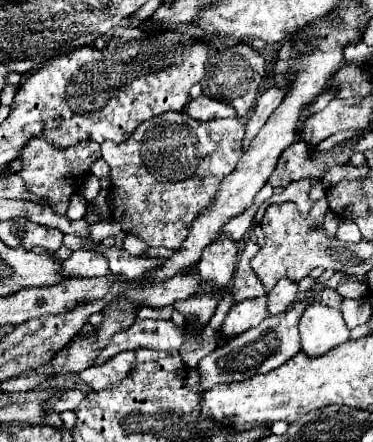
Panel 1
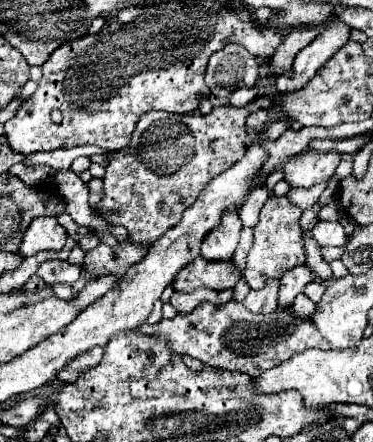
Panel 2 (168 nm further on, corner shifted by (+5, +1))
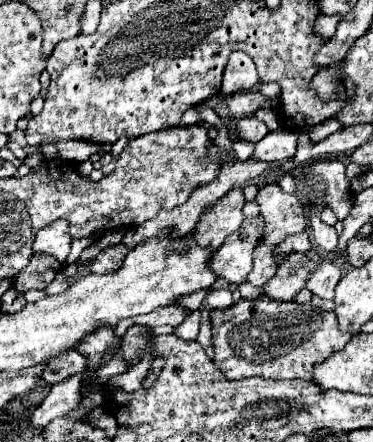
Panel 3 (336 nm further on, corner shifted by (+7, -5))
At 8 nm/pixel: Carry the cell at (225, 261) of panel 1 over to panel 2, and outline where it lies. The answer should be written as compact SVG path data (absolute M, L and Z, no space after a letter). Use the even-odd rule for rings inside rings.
M227 210L227 214L223 214L223 222L215 226L215 230L211 230L211 234L207 234L207 238L203 240L201 256L207 260L221 260L221 262L231 260L239 242L241 228L243 224L239 220L237 210Z

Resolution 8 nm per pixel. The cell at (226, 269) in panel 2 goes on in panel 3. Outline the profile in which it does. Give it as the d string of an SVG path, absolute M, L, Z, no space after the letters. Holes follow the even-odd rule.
M261 216L255 220L243 220L241 228L213 252L207 268L229 284L243 284L253 268L253 248L261 236L261 228Z

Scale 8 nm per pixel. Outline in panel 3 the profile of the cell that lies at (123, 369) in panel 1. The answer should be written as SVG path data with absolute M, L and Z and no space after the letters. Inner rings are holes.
M71 350L69 354L61 354L47 362L43 370L43 380L49 384L57 384L75 374L83 374L85 370L87 370L87 358L81 352Z

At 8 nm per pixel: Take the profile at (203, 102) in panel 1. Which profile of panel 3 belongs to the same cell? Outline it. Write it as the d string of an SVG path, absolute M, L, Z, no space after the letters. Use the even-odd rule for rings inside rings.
M317 16L315 24L313 24L313 34L321 36L323 40L329 40L329 36L333 36L337 24L339 24L337 16Z

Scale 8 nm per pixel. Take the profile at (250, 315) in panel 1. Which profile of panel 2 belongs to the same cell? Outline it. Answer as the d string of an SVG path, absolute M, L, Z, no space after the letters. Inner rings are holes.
M271 278L271 282L263 290L249 290L243 304L251 312L269 314L277 308L277 294L279 294L279 278Z

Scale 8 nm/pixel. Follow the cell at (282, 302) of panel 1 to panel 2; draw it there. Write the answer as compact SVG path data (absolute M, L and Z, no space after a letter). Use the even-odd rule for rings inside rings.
M305 264L295 266L295 270L289 270L287 274L283 274L281 290L279 290L279 304L289 306L295 300L295 296L301 294L309 282L315 282L315 274Z

